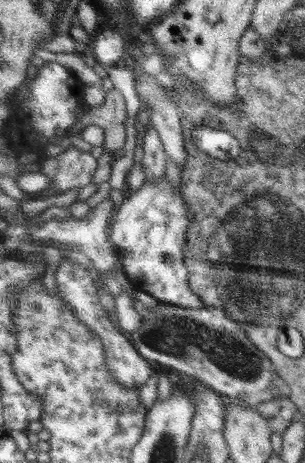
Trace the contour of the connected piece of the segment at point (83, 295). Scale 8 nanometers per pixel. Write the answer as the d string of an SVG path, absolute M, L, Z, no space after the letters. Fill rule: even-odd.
M70 260L63 262L55 273L55 281L57 281L58 294L65 301L65 304L73 310L75 317L84 323L102 342L105 350L106 368L112 373L121 385L132 387L132 385L142 386L149 376L155 372L155 365L145 359L133 347L127 335L115 325L114 320L107 315L104 307L96 295L96 285L91 275L85 268Z

